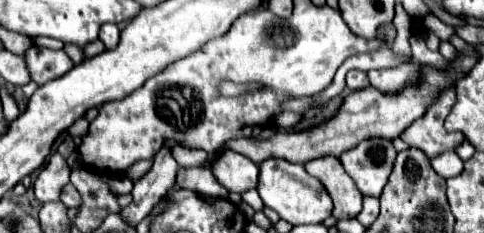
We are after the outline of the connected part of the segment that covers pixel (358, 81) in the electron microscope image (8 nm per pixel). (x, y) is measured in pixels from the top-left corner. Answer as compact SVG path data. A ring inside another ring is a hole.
M358 69L348 71L348 75L346 75L346 85L348 85L352 91L364 89L364 87L370 85L370 83L368 83L368 75L366 75L364 71L358 71Z

